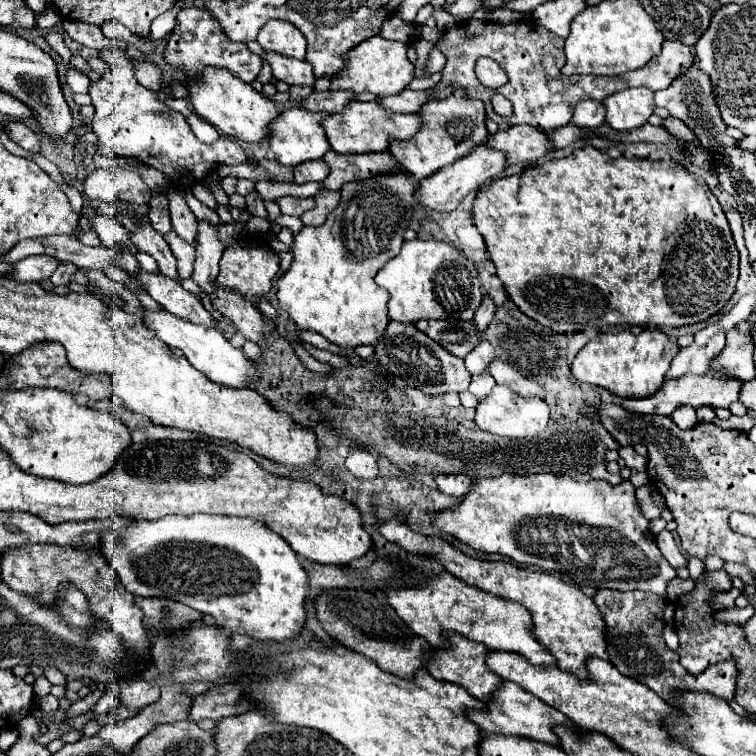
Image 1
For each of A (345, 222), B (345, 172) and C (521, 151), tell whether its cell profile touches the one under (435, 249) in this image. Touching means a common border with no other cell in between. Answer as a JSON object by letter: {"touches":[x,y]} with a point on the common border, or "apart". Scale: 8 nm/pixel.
{"A":{"touches":[382,287]},"B":"apart","C":"apart"}

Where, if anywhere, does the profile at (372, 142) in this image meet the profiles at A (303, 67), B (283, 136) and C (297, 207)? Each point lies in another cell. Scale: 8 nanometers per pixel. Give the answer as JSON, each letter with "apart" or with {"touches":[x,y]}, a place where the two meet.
{"A":"apart","B":{"touches":[325,132]},"C":"apart"}

